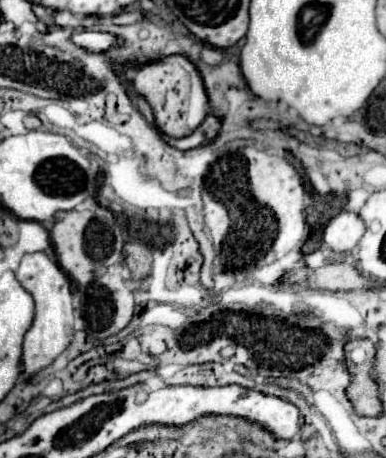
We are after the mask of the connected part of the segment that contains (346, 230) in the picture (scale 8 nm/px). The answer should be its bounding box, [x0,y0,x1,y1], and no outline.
[323,212,365,252]

